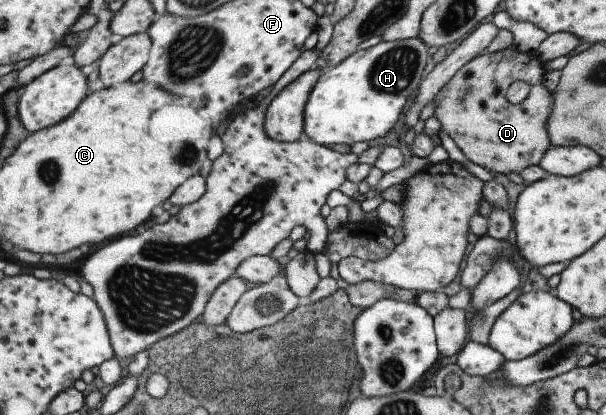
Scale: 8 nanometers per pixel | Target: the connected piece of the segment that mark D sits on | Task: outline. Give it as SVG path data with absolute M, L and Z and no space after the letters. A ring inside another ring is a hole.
M513 46L477 55L461 66L435 94L429 104L434 108L432 115L439 122L440 130L453 140L467 160L497 174L519 174L523 168L537 166L550 147L546 124L553 106L553 96L541 85L543 73L543 64L535 54L519 52ZM519 80L530 84L530 91L523 102L513 105L505 98L506 88L511 82Z

